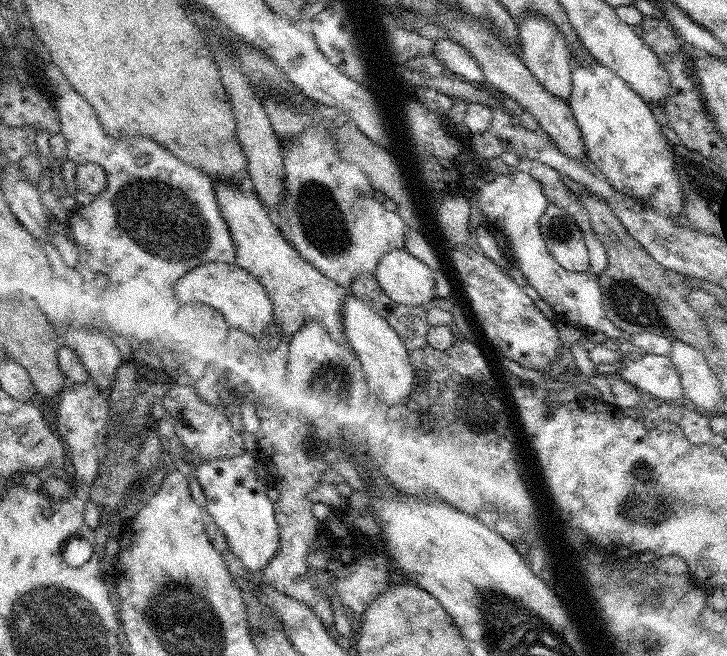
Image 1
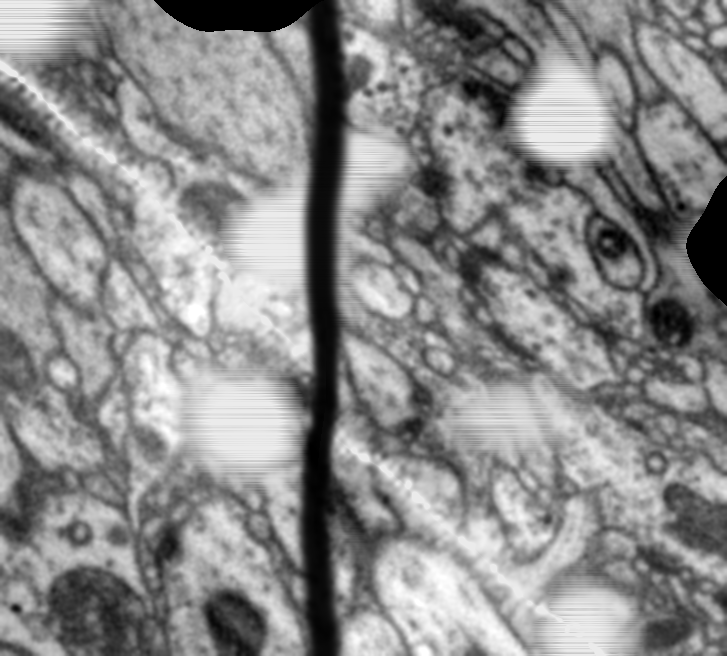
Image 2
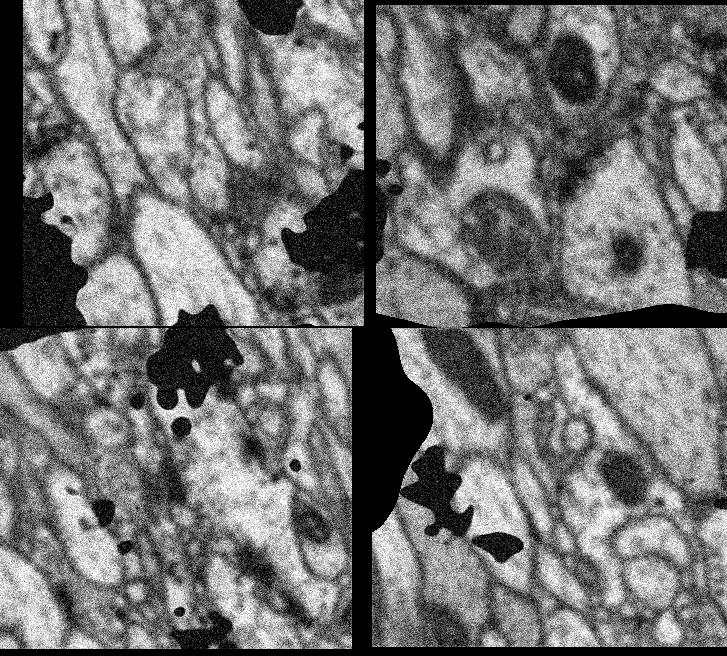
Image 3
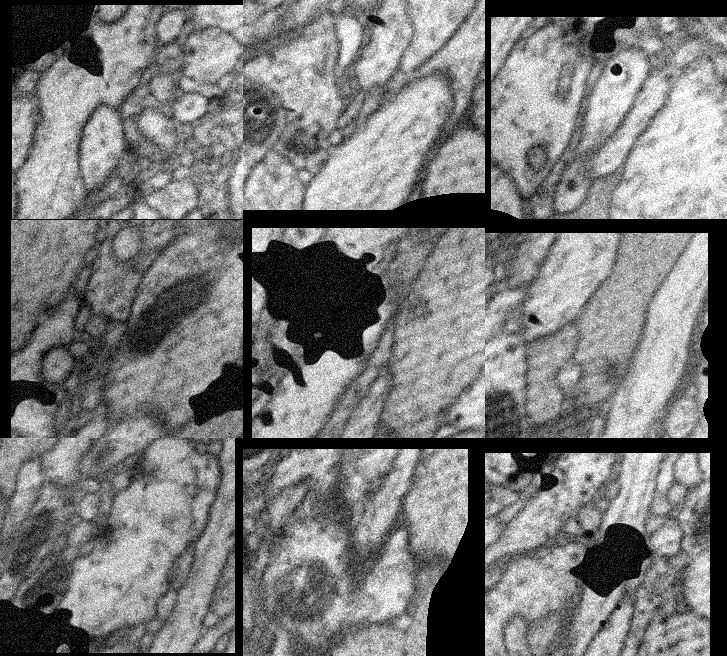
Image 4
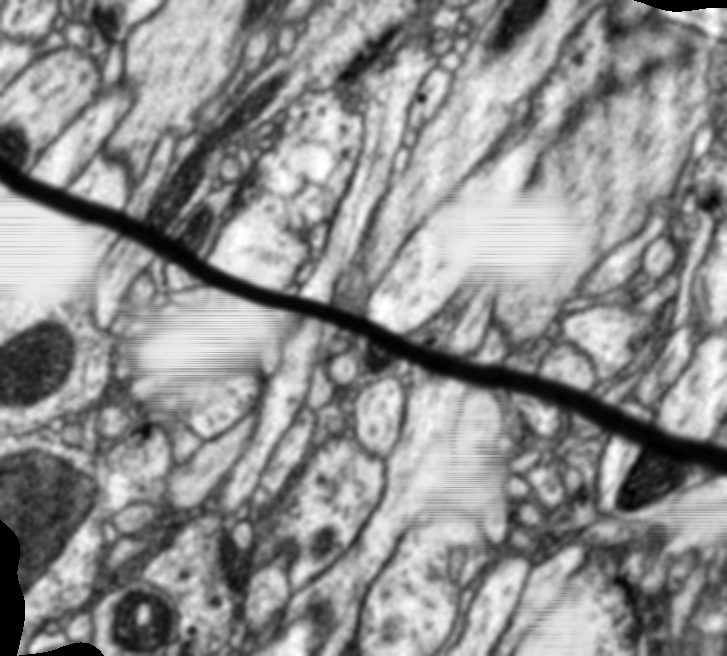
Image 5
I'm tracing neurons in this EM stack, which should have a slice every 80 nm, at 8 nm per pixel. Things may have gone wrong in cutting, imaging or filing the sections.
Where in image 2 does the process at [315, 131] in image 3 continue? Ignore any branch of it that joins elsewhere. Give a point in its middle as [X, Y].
[580, 517]

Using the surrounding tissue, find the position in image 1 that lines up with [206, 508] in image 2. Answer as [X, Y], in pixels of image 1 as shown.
[161, 517]

